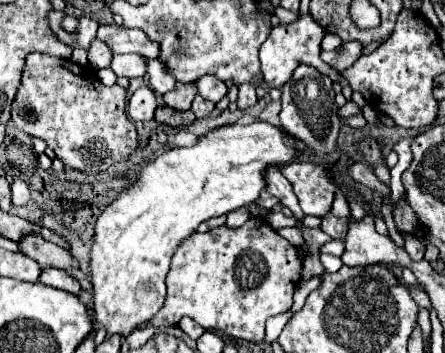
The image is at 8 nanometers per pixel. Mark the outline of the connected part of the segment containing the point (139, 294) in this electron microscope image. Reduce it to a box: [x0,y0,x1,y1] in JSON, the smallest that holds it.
[90,121,298,337]

